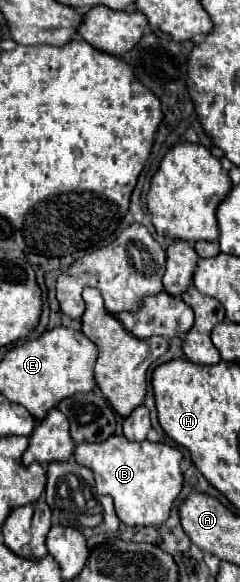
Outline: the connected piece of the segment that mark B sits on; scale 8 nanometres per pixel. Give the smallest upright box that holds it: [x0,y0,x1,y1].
[73,434,183,528]

